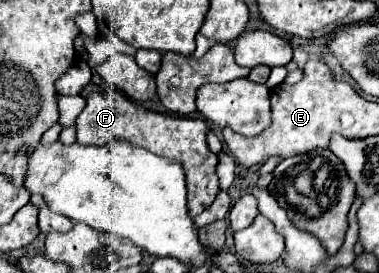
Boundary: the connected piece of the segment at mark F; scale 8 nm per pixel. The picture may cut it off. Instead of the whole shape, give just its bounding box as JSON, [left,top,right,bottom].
[77,90,219,218]

